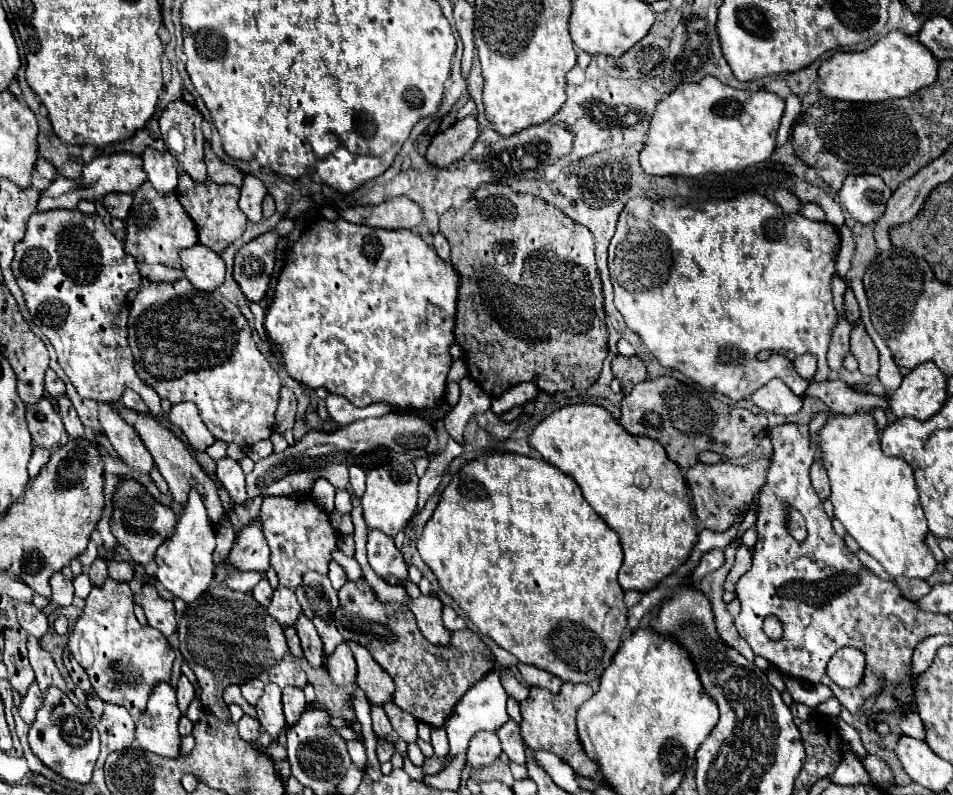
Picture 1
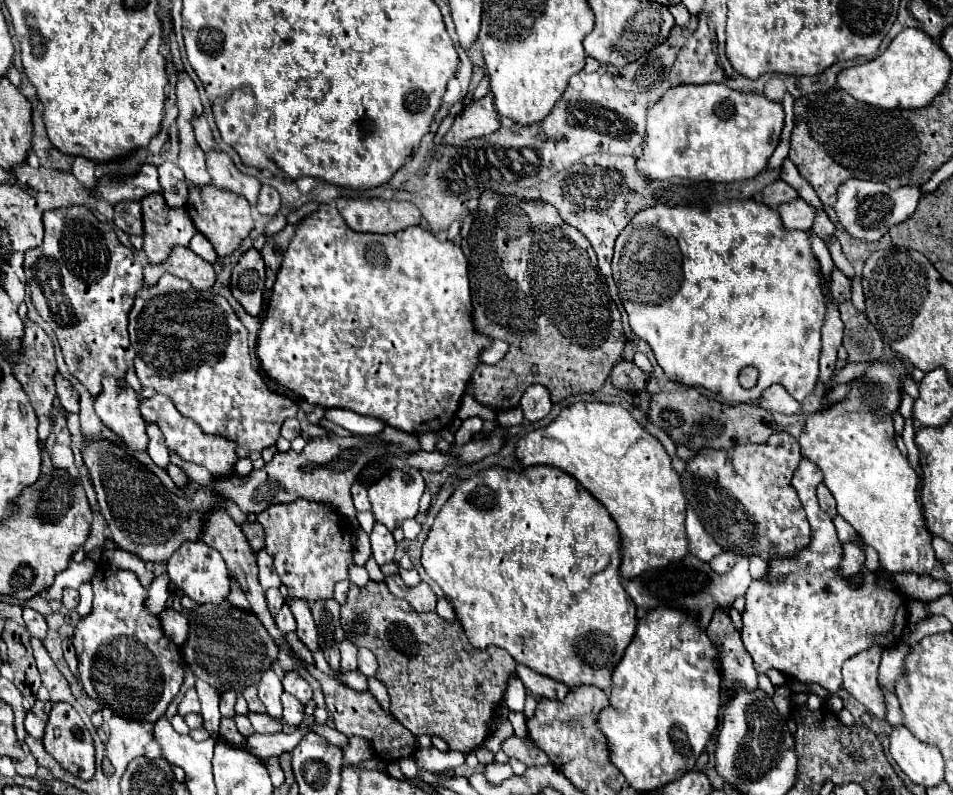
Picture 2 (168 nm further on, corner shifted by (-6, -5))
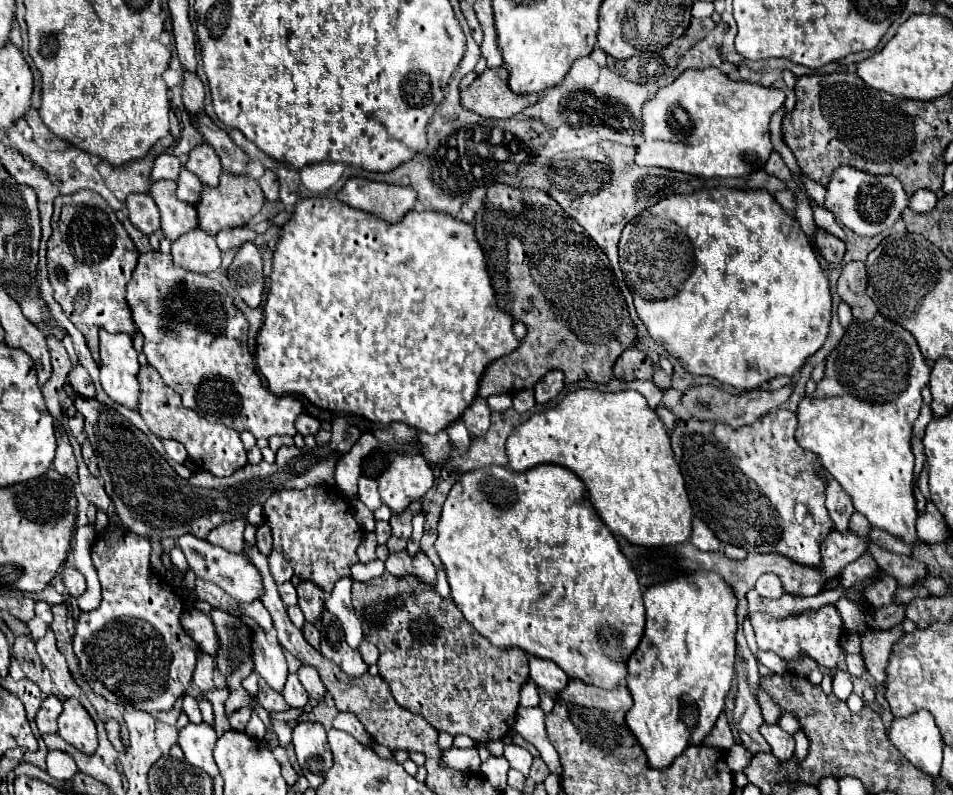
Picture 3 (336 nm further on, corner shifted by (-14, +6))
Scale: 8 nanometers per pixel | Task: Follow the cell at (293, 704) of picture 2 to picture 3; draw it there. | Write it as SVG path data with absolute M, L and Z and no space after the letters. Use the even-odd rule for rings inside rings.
M290 674L288 680L286 680L286 686L282 690L282 696L286 698L286 702L292 706L292 708L304 708L306 702L308 702L308 694L304 690L304 686L300 684L298 676L296 674Z

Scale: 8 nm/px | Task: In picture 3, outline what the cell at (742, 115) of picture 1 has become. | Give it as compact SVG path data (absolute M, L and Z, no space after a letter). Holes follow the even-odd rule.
M706 68L706 70L684 70L672 84L660 88L656 92L654 98L650 98L644 106L642 106L642 120L644 120L644 128L642 128L642 136L644 136L644 144L640 144L640 148L636 150L636 164L638 166L658 166L658 168L668 168L668 170L676 170L676 172L684 172L684 174L692 174L692 176L702 176L702 178L738 178L744 174L752 174L758 168L762 168L768 160L768 156L772 154L772 142L770 142L770 116L774 110L778 110L784 104L784 92L776 90L776 88L762 88L761 85L752 84L744 81L732 81L726 74L714 70L714 68Z

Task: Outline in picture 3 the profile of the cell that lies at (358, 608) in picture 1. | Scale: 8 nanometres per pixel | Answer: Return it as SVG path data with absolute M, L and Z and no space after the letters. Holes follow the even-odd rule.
M384 572L380 578L372 578L370 582L356 582L352 584L352 604L356 610L358 620L362 622L364 628L364 638L372 644L376 644L376 648L380 650L380 658L378 658L378 668L380 668L380 676L386 680L386 684L390 686L396 702L406 708L412 714L422 716L430 726L434 726L438 732L448 732L448 734L466 734L472 740L476 740L478 744L490 742L490 740L500 740L504 738L516 722L516 710L518 710L518 692L522 688L522 684L528 680L528 656L524 650L518 648L496 648L492 646L466 618L464 614L458 610L458 606L452 602L452 598L442 600L442 596L438 596L438 592L434 592L434 588L430 588L430 584L422 584L422 580L418 580L416 576L390 576L390 572Z

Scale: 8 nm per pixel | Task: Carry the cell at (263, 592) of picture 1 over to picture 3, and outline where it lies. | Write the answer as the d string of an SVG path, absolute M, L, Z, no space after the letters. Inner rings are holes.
M284 582L278 586L278 592L280 592L280 598L284 602L284 606L294 606L296 604L296 588L292 582Z

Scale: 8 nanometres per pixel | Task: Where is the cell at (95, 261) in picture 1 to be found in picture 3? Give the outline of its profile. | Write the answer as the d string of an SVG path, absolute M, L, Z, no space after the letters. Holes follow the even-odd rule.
M90 190L58 196L54 200L52 228L54 234L48 240L48 274L54 298L74 326L90 340L88 348L98 360L98 328L134 336L134 322L124 296L138 262L138 250L116 218L116 212L102 196Z

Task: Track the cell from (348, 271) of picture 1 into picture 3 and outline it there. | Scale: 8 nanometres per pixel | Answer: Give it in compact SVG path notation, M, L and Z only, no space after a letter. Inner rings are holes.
M312 196L312 198L302 198L296 202L294 206L294 212L290 216L290 220L280 228L280 238L278 238L278 244L276 244L276 250L274 250L274 258L272 258L272 274L270 274L270 292L266 296L266 304L264 304L264 322L262 322L262 328L258 332L258 340L256 340L256 368L262 372L262 376L266 378L268 382L268 388L270 392L282 396L282 394L302 394L306 396L312 404L316 404L318 408L324 408L324 410L330 410L330 412L344 412L344 414L354 414L354 416L362 416L374 424L382 424L382 426L388 426L392 422L404 422L408 424L410 428L416 428L420 432L428 432L428 434L434 434L434 432L440 432L444 428L448 428L454 420L460 420L464 410L472 404L472 400L476 398L478 394L478 382L484 374L484 370L488 368L488 364L496 358L502 358L504 354L510 354L514 352L520 342L516 340L514 332L512 332L512 326L514 326L514 320L502 312L496 304L496 298L494 298L494 286L492 286L492 280L490 280L490 274L488 274L488 268L486 268L486 258L484 258L484 252L474 236L474 228L468 224L468 222L462 222L462 220L456 220L454 216L446 214L446 212L430 212L430 210L424 210L424 212L406 212L404 218L400 218L398 222L394 224L388 224L372 214L366 214L362 210L356 210L352 206L346 206L342 204L340 200L330 200L326 196Z

